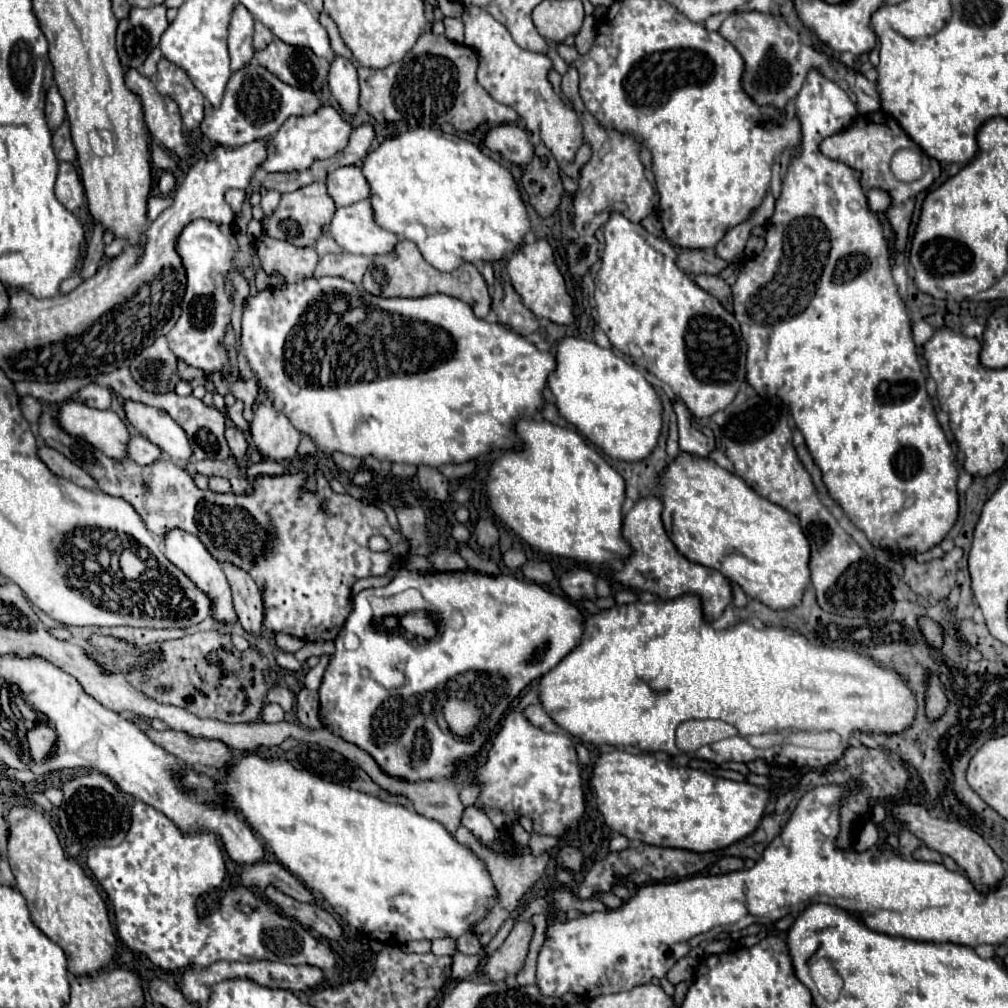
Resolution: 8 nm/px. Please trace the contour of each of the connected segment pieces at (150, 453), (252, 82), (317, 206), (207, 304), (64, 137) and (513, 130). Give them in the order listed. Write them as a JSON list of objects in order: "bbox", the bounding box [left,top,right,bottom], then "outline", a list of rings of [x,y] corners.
[{"bbox":[128,434,162,466],"outline":[[[136,434],[136,436],[132,436],[132,440],[128,442],[128,456],[130,456],[134,462],[146,466],[146,464],[154,464],[154,460],[158,460],[158,458],[162,456],[162,450],[160,450],[156,444],[152,444],[146,436]]]},{"bbox":[202,62,320,148],"outline":[[[250,62],[242,70],[234,72],[228,80],[222,104],[218,108],[206,106],[206,116],[202,120],[202,134],[224,148],[238,148],[260,138],[272,136],[286,118],[308,116],[320,108],[316,94],[300,88],[292,88],[280,82],[266,68]]]},{"bbox":[262,182,336,248],"outline":[[[314,182],[306,188],[300,188],[296,192],[290,194],[282,194],[280,206],[276,208],[276,212],[270,218],[262,220],[262,226],[266,228],[266,234],[276,238],[276,240],[286,240],[294,246],[306,248],[306,246],[314,246],[316,240],[322,236],[322,228],[326,224],[330,224],[332,216],[336,212],[336,204],[332,200],[332,196],[326,190],[324,182]]]},{"bbox":[166,220,236,376],"outline":[[[194,220],[182,230],[178,238],[178,254],[186,268],[188,286],[184,294],[182,316],[166,336],[168,346],[178,360],[186,362],[192,368],[204,370],[206,376],[222,372],[226,366],[230,366],[230,354],[224,344],[224,336],[230,326],[234,308],[234,286],[230,284],[230,290],[226,292],[224,276],[232,278],[236,270],[236,246],[232,242],[232,236],[222,232],[216,222]]]},{"bbox":[52,122,76,162],"outline":[[[64,122],[58,130],[52,134],[52,146],[60,162],[74,162],[76,160],[76,148],[70,138],[70,124]]]},{"bbox":[486,124,534,166],"outline":[[[504,124],[504,126],[494,126],[486,134],[486,146],[494,152],[500,152],[506,160],[526,166],[530,164],[534,156],[534,146],[528,140],[528,134],[518,128],[516,124]]]}]

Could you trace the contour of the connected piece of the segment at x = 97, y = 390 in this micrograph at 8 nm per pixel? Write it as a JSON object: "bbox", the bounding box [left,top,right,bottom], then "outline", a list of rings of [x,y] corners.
{"bbox":[78,382,112,410],"outline":[[[96,382],[86,384],[80,392],[78,398],[82,404],[90,406],[90,408],[98,408],[98,410],[106,410],[110,408],[110,400],[112,400],[112,390],[106,386],[100,386]]]}

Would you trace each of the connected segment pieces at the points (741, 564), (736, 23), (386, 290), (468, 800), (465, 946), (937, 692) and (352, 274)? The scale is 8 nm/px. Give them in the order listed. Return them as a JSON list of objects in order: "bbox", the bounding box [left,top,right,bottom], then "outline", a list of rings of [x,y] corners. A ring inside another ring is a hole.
[{"bbox":[660,452,810,610],"outline":[[[684,452],[678,454],[678,458],[664,472],[660,498],[664,502],[662,520],[666,532],[688,560],[722,572],[750,598],[760,600],[772,610],[794,608],[802,602],[802,596],[810,586],[810,542],[806,540],[794,514],[758,496],[740,476],[730,474],[712,460],[690,456]]]},{"bbox":[720,14,840,108],"outline":[[[728,14],[728,18],[720,26],[720,34],[730,40],[730,44],[734,44],[734,48],[744,58],[746,74],[742,78],[742,86],[758,104],[774,104],[784,108],[798,94],[808,70],[814,66],[818,66],[828,78],[840,78],[840,72],[828,62],[822,52],[816,52],[812,46],[802,44],[798,32],[772,14]]]},{"bbox":[362,240,490,318],"outline":[[[410,240],[398,242],[392,254],[376,256],[370,270],[364,276],[362,286],[366,292],[382,296],[382,298],[418,298],[418,296],[430,296],[430,294],[448,294],[448,296],[460,298],[462,302],[470,304],[478,318],[486,318],[486,314],[490,312],[488,286],[476,266],[470,266],[470,272],[468,272],[468,266],[462,266],[460,270],[450,272],[450,274],[438,272],[436,268],[426,264],[422,254],[418,252],[418,246]],[[464,274],[472,274],[472,276],[466,278]]]},{"bbox":[460,781,480,806],"outline":[[[476,781],[475,786],[466,786],[466,788],[460,792],[460,800],[462,800],[462,804],[464,804],[464,806],[474,806],[478,792],[480,792],[480,790],[478,790]]]},{"bbox":[458,935,481,954],"outline":[[[464,935],[458,938],[458,949],[465,954],[478,954],[481,951],[481,945],[474,935]]]},{"bbox":[926,678,946,718],"outline":[[[930,678],[930,690],[928,690],[928,698],[926,698],[926,716],[928,718],[938,718],[944,714],[946,710],[946,696],[944,690],[938,682],[938,678]]]},{"bbox":[314,252,370,284],"outline":[[[344,252],[344,254],[326,254],[318,262],[314,278],[340,276],[340,278],[346,278],[354,284],[360,284],[368,266],[370,266],[368,256],[356,256],[356,254],[348,254],[348,252]]]}]

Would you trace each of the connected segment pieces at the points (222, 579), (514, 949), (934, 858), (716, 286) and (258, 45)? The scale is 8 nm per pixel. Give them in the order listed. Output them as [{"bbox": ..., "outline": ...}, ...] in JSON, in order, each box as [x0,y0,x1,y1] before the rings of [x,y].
[{"bbox":[164,528,236,622],"outline":[[[174,528],[164,536],[164,550],[166,550],[166,558],[174,566],[178,566],[202,592],[206,592],[214,600],[214,618],[224,620],[224,622],[236,622],[236,612],[232,608],[232,592],[228,586],[228,580],[222,572],[220,564],[206,550],[206,546],[194,534],[182,532],[180,528]]]},{"bbox":[484,920,534,982],"outline":[[[518,920],[504,944],[486,958],[484,974],[490,976],[494,982],[504,980],[508,974],[516,974],[524,966],[532,934],[534,924],[530,920]]]},{"bbox":[912,844,942,862],"outline":[[[924,844],[912,852],[912,858],[914,860],[922,860],[922,862],[942,862],[942,856],[938,852],[926,848]]]},{"bbox":[694,274,732,312],"outline":[[[700,274],[700,276],[696,276],[694,280],[696,280],[696,284],[698,284],[702,290],[710,292],[712,296],[716,296],[716,298],[720,300],[720,304],[722,304],[728,312],[732,312],[732,290],[730,290],[730,286],[728,286],[726,280],[722,280],[720,276],[710,276],[710,274]]]},{"bbox":[254,22,274,50],"outline":[[[256,22],[256,30],[254,30],[254,48],[262,50],[266,48],[270,42],[274,40],[274,34],[260,22]]]}]

